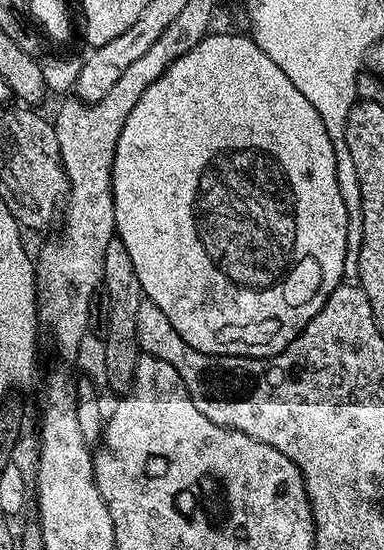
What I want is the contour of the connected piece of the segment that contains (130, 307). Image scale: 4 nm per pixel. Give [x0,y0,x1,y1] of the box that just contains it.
[102,236,145,395]

